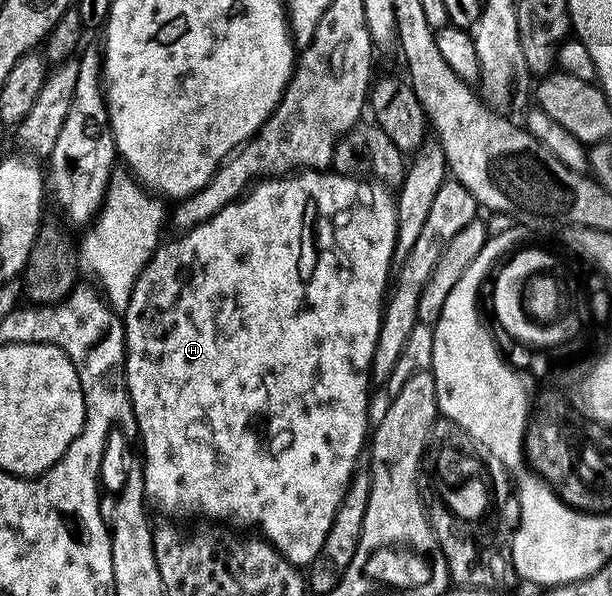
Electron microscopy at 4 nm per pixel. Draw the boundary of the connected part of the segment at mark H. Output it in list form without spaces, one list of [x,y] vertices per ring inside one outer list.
[[[301,170],[296,174],[286,174],[280,178],[265,178],[254,183],[240,198],[232,200],[227,206],[223,206],[214,216],[207,218],[201,224],[192,225],[177,236],[174,240],[166,239],[158,243],[148,262],[143,266],[135,286],[131,290],[131,298],[127,302],[127,310],[123,313],[125,325],[125,362],[123,365],[124,381],[129,393],[131,416],[137,419],[137,428],[141,431],[141,440],[145,443],[145,456],[143,455],[143,467],[145,477],[145,495],[150,501],[162,504],[169,512],[177,512],[184,504],[198,504],[205,516],[213,520],[234,520],[237,524],[254,524],[264,539],[268,540],[290,564],[307,566],[319,554],[323,546],[323,538],[327,536],[327,530],[331,528],[331,522],[341,505],[341,499],[345,496],[345,489],[349,485],[355,469],[358,467],[357,455],[362,455],[367,444],[367,429],[369,424],[369,388],[371,389],[370,364],[373,352],[376,350],[377,335],[380,333],[383,311],[383,299],[387,294],[385,282],[391,276],[389,263],[395,260],[397,247],[397,209],[391,196],[372,188],[370,181],[358,178],[353,174],[338,174],[332,170]]]

